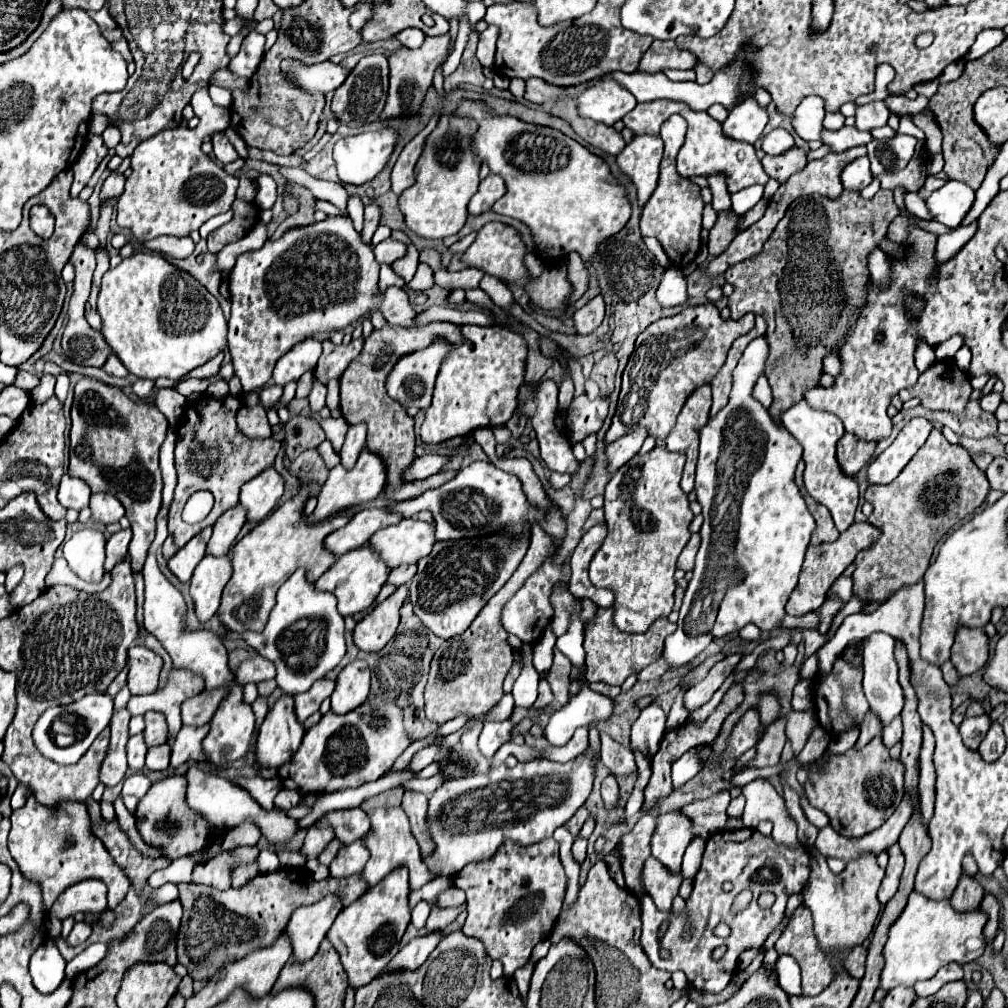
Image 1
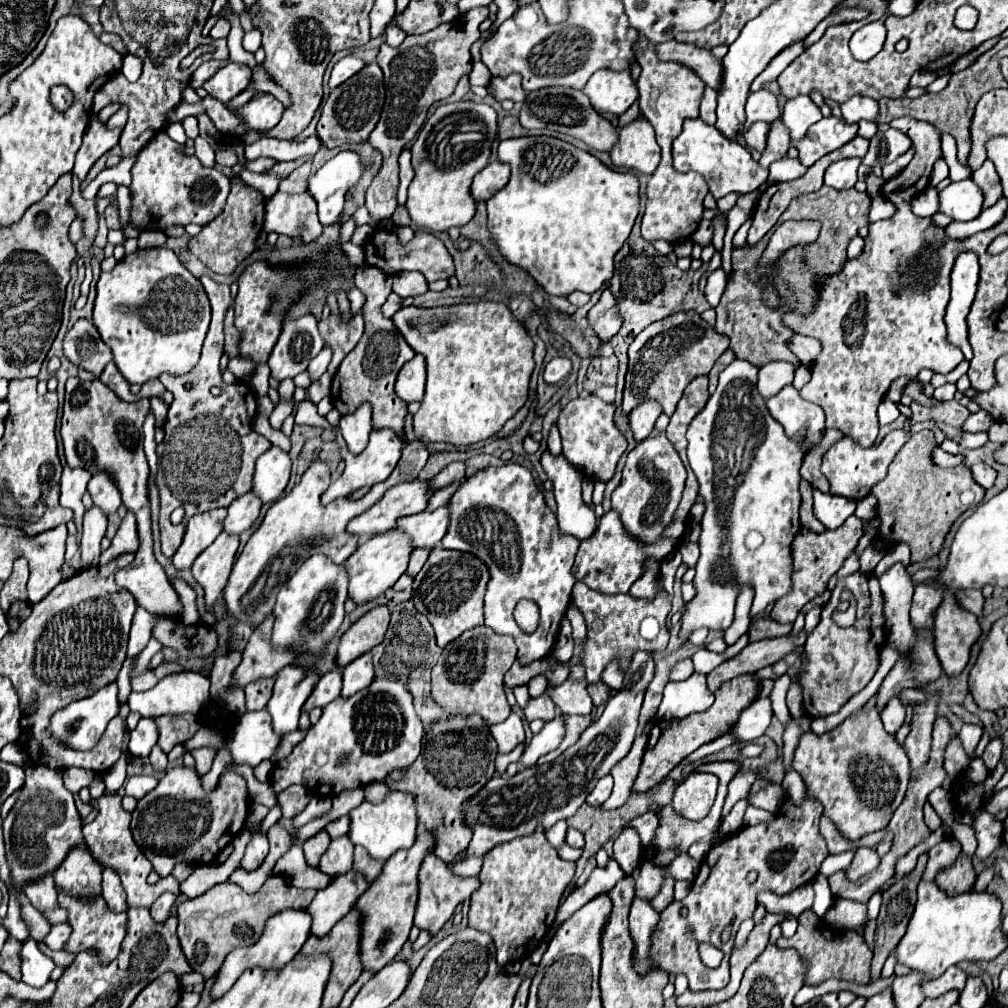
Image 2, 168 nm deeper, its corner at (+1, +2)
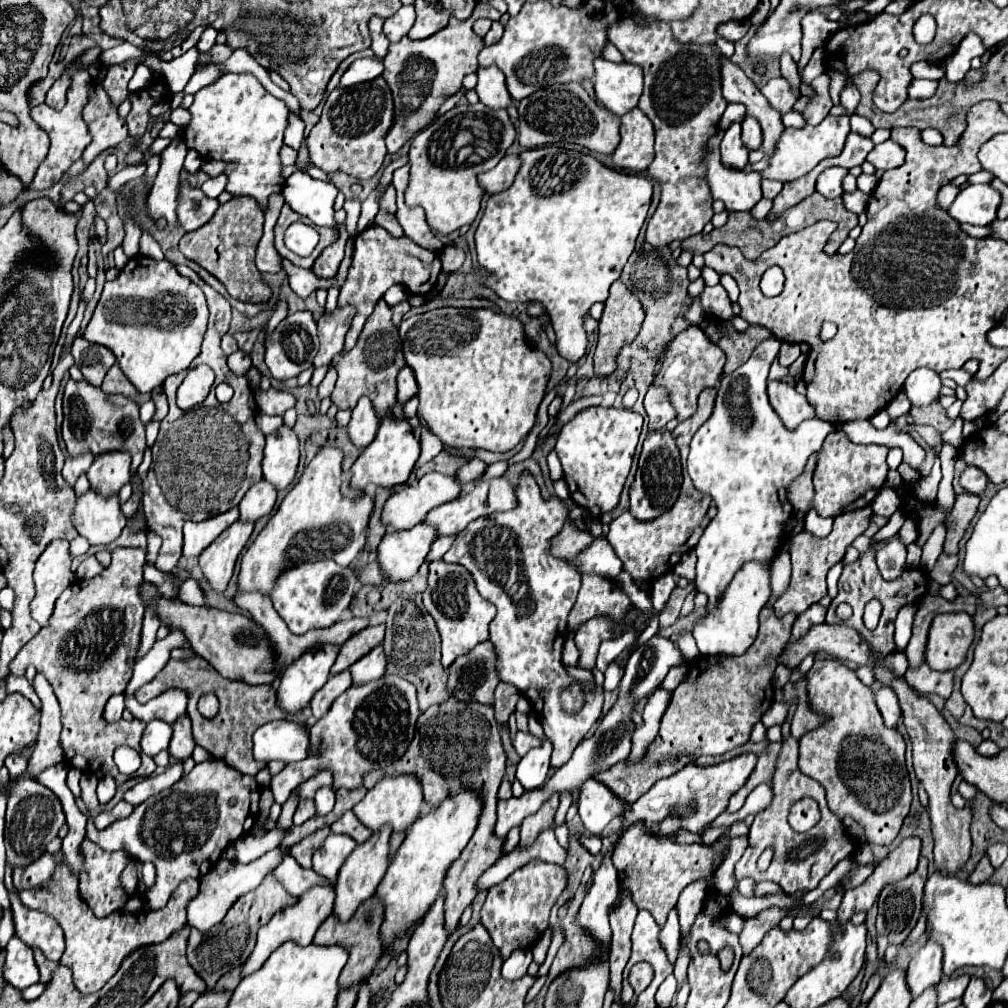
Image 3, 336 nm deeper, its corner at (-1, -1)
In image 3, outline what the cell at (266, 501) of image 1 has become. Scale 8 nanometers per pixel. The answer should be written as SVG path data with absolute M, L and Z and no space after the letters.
M286 424L274 434L266 436L264 450L264 478L276 486L276 490L284 490L296 474L298 466L298 436Z

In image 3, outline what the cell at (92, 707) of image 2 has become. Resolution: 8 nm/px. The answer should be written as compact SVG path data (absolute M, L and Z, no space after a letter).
M122 694L112 696L104 708L104 720L106 722L118 722L122 718L122 710L124 710L124 696Z

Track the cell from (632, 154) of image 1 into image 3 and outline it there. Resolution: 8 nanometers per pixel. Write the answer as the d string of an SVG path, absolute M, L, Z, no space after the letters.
M634 108L622 116L620 124L620 144L612 154L612 162L616 168L628 168L634 172L642 172L654 160L654 128L650 118Z

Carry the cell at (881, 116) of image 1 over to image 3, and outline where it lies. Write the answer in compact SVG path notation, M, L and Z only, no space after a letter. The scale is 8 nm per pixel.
M846 86L840 94L840 104L848 110L848 114L854 114L858 102L860 102L860 92L854 86Z

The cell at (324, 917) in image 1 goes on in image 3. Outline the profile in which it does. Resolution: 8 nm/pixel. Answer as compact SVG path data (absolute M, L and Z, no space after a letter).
M382 826L382 830L376 830L366 842L358 844L352 850L352 854L346 858L344 866L340 868L340 874L338 874L338 880L336 880L336 886L334 886L336 888L334 914L342 922L348 922L352 918L356 908L376 892L380 880L384 878L386 868L390 864L390 834L392 834L390 826Z

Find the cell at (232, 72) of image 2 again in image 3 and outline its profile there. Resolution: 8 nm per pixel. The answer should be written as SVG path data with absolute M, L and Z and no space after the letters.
M226 74L216 84L202 88L196 96L192 106L188 108L192 120L188 126L182 128L182 140L188 150L196 150L204 160L222 160L226 162L224 174L228 176L226 192L232 198L250 196L258 202L260 210L268 208L268 198L272 194L280 194L284 186L282 178L282 162L280 162L280 148L284 146L284 130L288 126L288 106L284 100L274 98L270 92L262 88L262 84L252 74Z

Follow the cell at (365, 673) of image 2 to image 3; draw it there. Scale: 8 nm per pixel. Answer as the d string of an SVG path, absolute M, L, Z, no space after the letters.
M378 644L372 652L368 652L364 658L360 658L356 664L350 666L354 684L366 684L370 680L380 678L386 672L386 654L382 650L382 644Z

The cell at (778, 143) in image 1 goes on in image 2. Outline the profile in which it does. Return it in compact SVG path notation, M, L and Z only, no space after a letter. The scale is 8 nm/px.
M754 123L750 131L744 135L744 139L746 139L748 149L756 149L762 153L768 141L768 123Z

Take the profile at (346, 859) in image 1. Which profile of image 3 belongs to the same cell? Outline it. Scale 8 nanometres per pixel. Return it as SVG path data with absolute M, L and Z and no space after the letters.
M330 834L324 844L314 852L314 870L334 882L348 854L356 848L356 842L346 834Z

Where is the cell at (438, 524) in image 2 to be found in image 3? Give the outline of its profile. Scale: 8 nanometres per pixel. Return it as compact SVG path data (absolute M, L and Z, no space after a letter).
M504 476L492 478L492 480L476 480L474 484L468 486L468 492L464 496L458 496L454 502L446 502L442 506L436 506L426 516L424 522L430 524L430 526L434 526L440 536L448 536L448 534L458 534L460 530L464 530L476 518L490 516L490 514L502 512L502 510L512 510L514 506L518 506L516 488Z

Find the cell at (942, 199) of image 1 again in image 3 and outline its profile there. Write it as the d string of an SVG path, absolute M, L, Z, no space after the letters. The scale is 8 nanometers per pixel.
M970 184L966 186L948 212L962 224L988 226L996 220L996 212L1002 198L990 184Z

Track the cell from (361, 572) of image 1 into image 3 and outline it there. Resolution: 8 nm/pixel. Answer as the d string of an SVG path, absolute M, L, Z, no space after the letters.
M418 524L410 530L386 534L378 546L380 570L390 582L410 580L426 560L436 538L438 532L430 524Z

